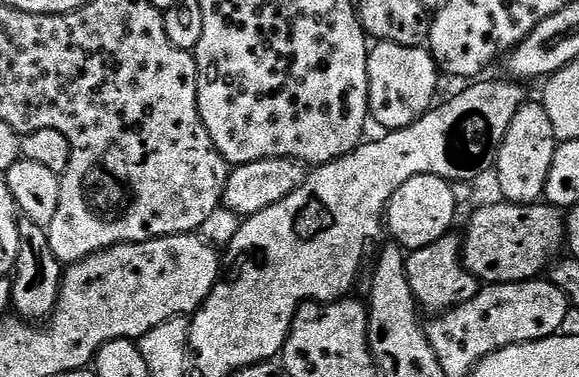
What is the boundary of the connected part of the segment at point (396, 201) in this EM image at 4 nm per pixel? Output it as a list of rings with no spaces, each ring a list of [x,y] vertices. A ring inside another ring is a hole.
[[[419,175],[410,177],[406,185],[402,185],[390,197],[386,212],[386,231],[393,240],[409,252],[422,249],[434,241],[438,241],[443,235],[453,230],[452,222],[456,219],[458,204],[452,184],[447,179],[437,175]]]

